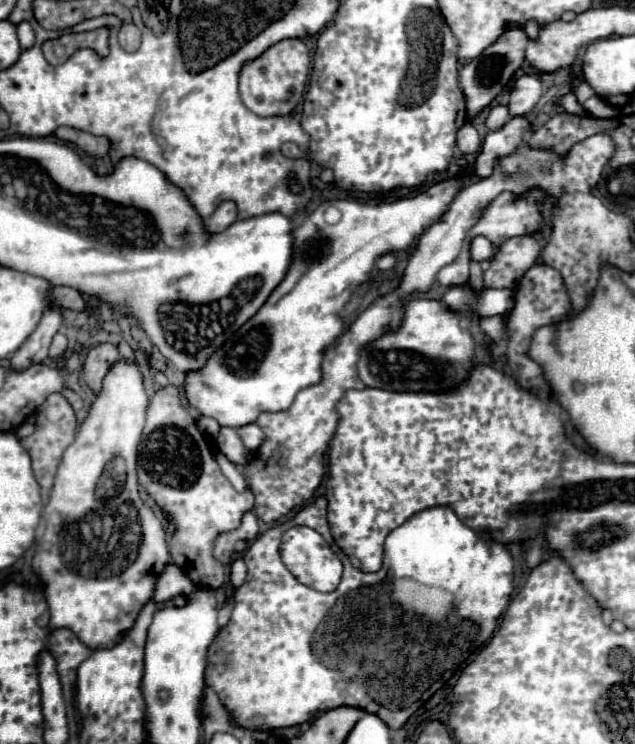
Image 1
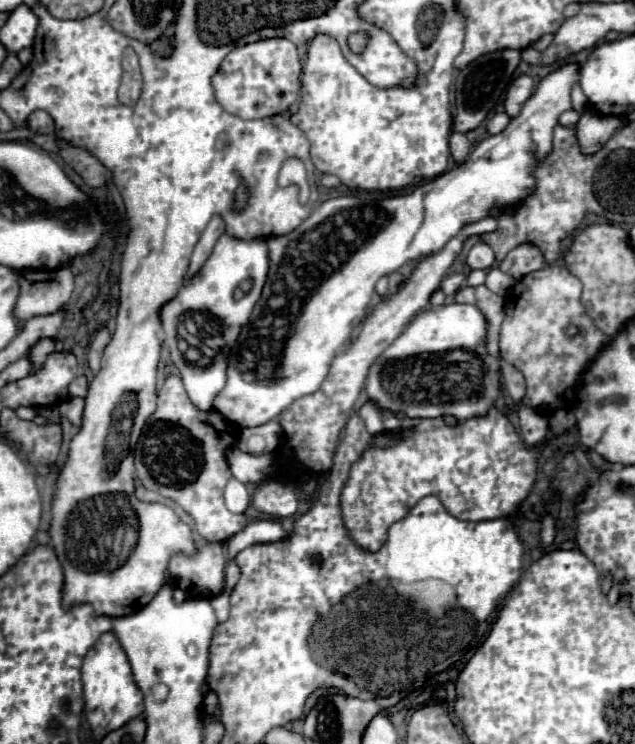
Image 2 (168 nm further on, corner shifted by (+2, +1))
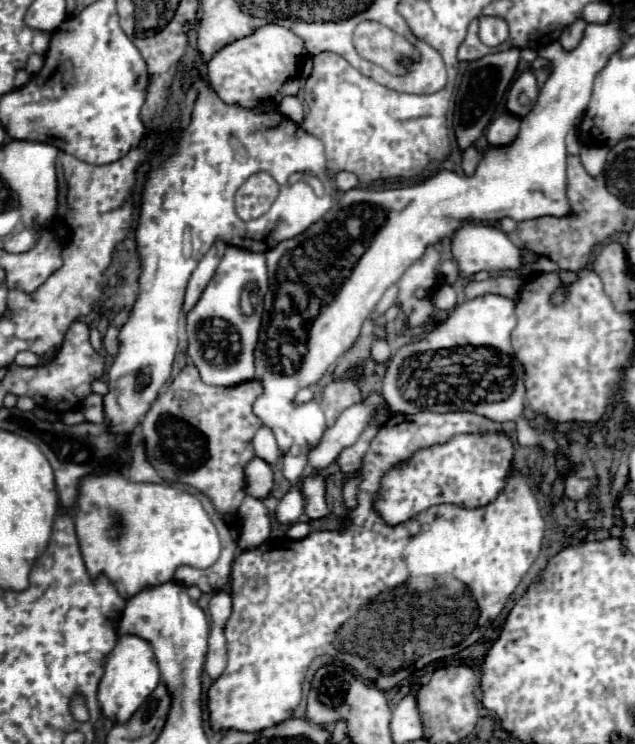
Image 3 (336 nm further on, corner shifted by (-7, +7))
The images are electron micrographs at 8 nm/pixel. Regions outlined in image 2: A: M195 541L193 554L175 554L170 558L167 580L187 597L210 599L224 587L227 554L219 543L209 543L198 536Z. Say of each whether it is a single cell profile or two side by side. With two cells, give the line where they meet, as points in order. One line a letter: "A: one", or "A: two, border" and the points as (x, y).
A: one

